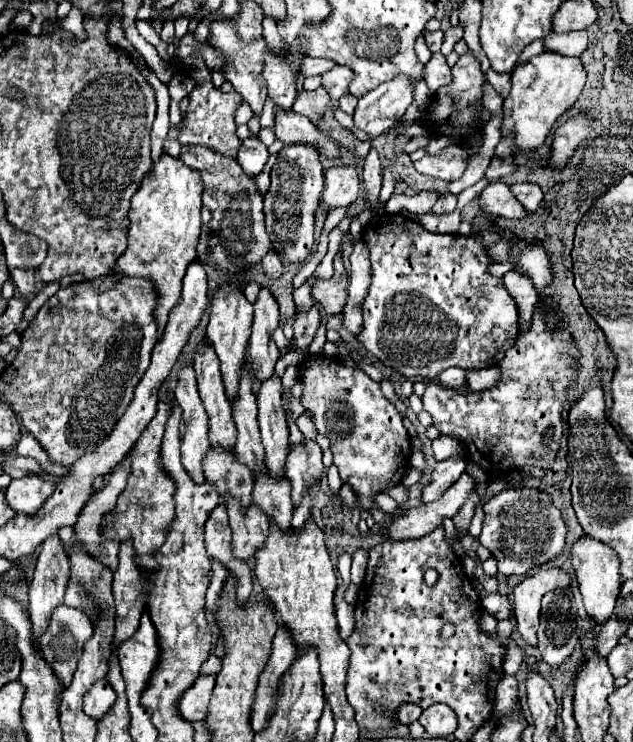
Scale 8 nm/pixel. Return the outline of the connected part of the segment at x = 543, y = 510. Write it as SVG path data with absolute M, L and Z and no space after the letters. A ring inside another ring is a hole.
M504 489L486 505L486 519L480 533L480 543L498 559L502 575L526 575L534 567L558 557L564 549L566 523L550 497L538 489Z

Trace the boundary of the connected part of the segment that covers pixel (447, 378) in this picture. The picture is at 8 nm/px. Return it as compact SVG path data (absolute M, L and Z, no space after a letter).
M448 369L444 371L444 375L438 377L438 381L442 385L448 385L448 387L454 387L454 389L466 389L466 373L464 369Z

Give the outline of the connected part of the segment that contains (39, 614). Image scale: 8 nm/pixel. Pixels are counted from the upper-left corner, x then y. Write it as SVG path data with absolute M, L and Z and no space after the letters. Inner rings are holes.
M50 535L42 545L42 553L38 557L28 591L30 615L32 623L36 623L36 639L40 637L40 631L44 631L44 623L48 623L52 607L58 607L62 603L68 579L70 559L66 555L64 543L58 535Z

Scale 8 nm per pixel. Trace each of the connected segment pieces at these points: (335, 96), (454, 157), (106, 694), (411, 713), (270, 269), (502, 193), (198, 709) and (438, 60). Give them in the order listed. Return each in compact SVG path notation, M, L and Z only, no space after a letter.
M334 67L332 71L322 75L322 87L328 91L332 101L338 103L340 97L348 93L352 79L354 79L354 73L350 67Z
M448 145L438 155L424 155L418 163L414 163L414 167L422 175L438 177L444 181L456 181L462 177L466 163L468 163L468 157L470 155L466 153L464 147Z
M100 679L84 695L84 713L94 719L102 719L114 705L114 701L116 701L116 691L108 683L108 679Z
M402 703L398 707L398 719L404 725L408 725L410 721L416 721L420 717L420 713L422 713L422 707L420 705L414 705L414 703Z
M270 247L270 251L268 251L268 255L262 259L262 267L266 269L268 275L274 275L274 277L278 277L278 275L282 273L280 257L278 257L278 253L276 253L272 247Z
M490 183L480 195L480 209L506 219L524 219L528 215L528 211L514 199L506 183Z
M200 675L192 687L188 687L178 699L178 713L188 723L202 721L208 711L208 701L214 689L214 675Z
M434 53L432 59L426 63L426 77L424 77L430 91L432 93L438 91L440 85L448 83L450 79L452 79L452 75L450 75L450 67L446 63L446 57L442 53Z

